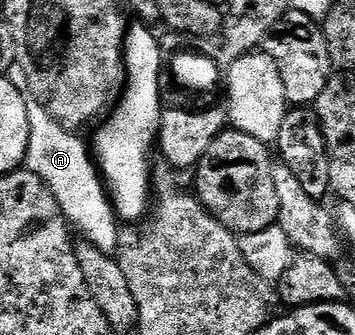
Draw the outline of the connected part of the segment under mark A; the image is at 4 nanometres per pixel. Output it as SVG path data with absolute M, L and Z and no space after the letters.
M29 101L28 115L30 144L26 159L27 169L38 175L48 185L50 192L54 192L54 200L58 200L65 218L77 231L80 229L88 237L85 239L91 245L104 254L115 255L122 245L119 230L121 227L89 147L87 150L70 131L63 130L60 127L63 125L48 115L41 102Z

